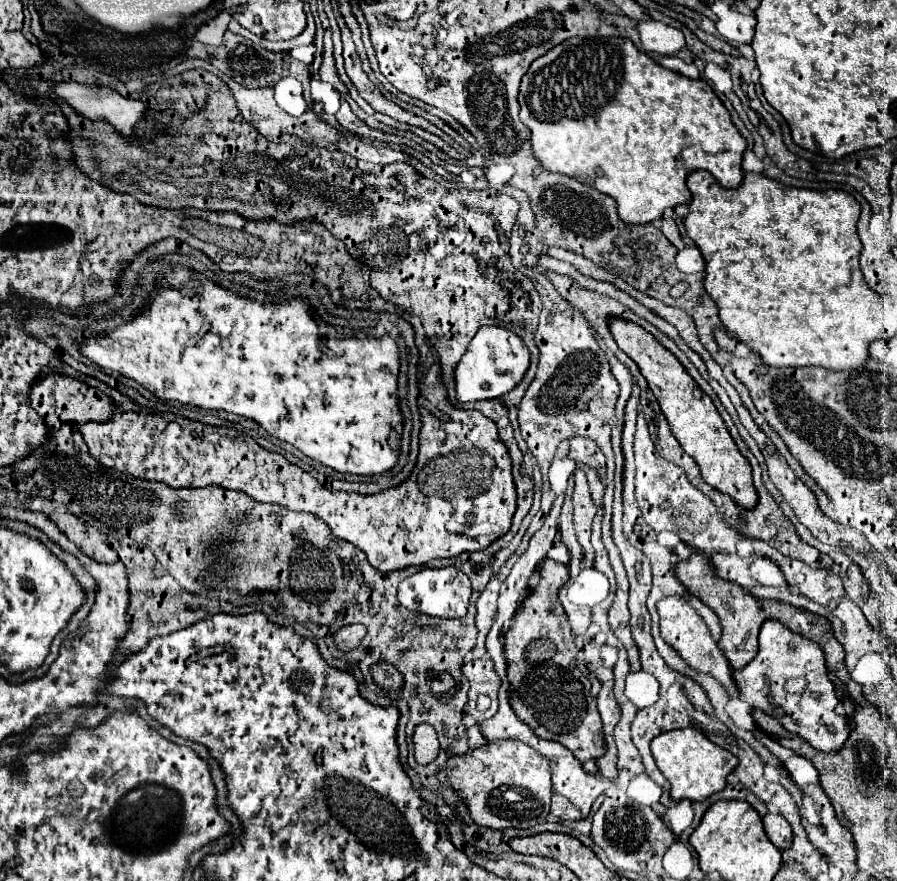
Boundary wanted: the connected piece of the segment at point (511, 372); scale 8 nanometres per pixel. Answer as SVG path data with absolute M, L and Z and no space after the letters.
M482 327L482 331L476 333L476 337L470 341L468 351L454 369L456 401L468 403L478 399L502 397L522 381L528 365L530 365L530 351L516 333L504 327Z

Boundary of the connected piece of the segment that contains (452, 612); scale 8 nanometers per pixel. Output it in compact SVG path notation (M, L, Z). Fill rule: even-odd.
M442 567L442 569L422 569L410 577L406 577L398 585L398 601L410 609L420 611L424 615L442 617L442 619L460 619L466 615L470 605L470 579L468 575L458 567Z

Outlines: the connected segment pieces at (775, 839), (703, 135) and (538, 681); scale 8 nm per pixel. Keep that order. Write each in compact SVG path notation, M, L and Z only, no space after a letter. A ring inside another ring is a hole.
M766 813L764 815L764 829L768 839L778 847L778 849L788 849L792 843L792 829L790 823L778 815L778 813Z
M566 39L530 65L522 77L518 101L520 121L532 133L532 151L542 167L612 195L620 219L628 225L646 225L662 219L666 209L688 205L690 193L686 189L686 177L692 171L706 169L728 189L742 183L742 153L746 141L734 127L728 109L716 97L714 89L702 79L692 81L664 69L628 39Z
M546 559L540 569L540 583L532 589L532 593L524 599L522 607L516 611L512 619L512 627L506 633L504 655L506 655L506 675L510 681L510 705L514 713L540 737L558 741L568 747L574 757L584 763L590 759L598 759L604 753L604 735L602 735L602 719L596 709L596 699L590 695L590 681L576 667L578 649L574 645L574 635L570 631L570 623L566 619L564 609L558 603L558 589L568 581L568 565Z

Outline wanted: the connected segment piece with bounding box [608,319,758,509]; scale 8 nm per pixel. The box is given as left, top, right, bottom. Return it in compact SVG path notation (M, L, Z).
M612 319L608 321L608 327L618 347L640 367L640 373L644 375L650 391L660 403L660 409L672 429L672 435L676 437L680 447L698 463L704 481L714 489L730 495L740 507L754 507L758 495L752 485L750 463L738 451L712 399L694 383L694 379L686 373L684 365L640 325L626 319Z

